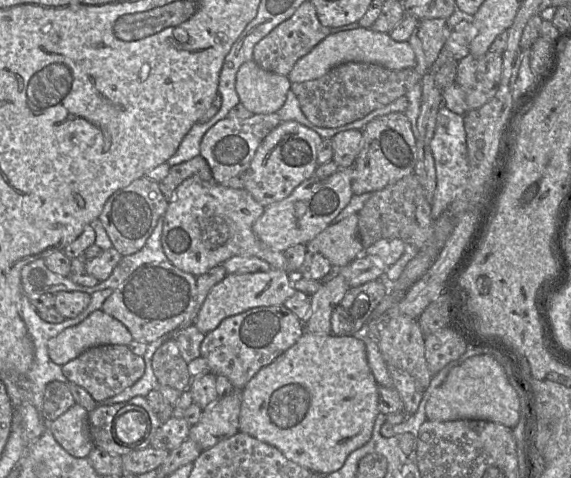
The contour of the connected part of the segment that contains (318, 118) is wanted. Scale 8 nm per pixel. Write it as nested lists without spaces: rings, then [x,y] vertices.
[[[363,62],[340,64],[321,78],[292,83],[290,90],[297,97],[301,111],[315,126],[337,128],[360,120],[376,109],[382,108],[421,82],[415,68],[390,70],[381,65]]]

